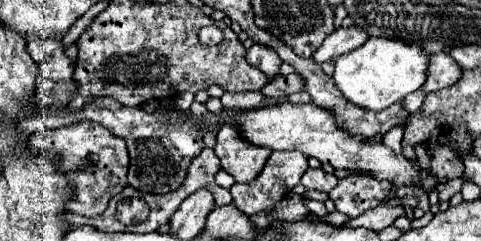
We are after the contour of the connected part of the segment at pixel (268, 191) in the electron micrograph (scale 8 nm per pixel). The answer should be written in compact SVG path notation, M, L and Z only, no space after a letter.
M274 150L266 162L266 168L258 176L258 180L254 180L254 184L234 184L230 188L232 202L236 208L240 208L248 216L262 214L262 212L266 216L272 216L276 204L300 182L302 174L306 170L308 170L308 158L302 152L278 152L278 150Z

